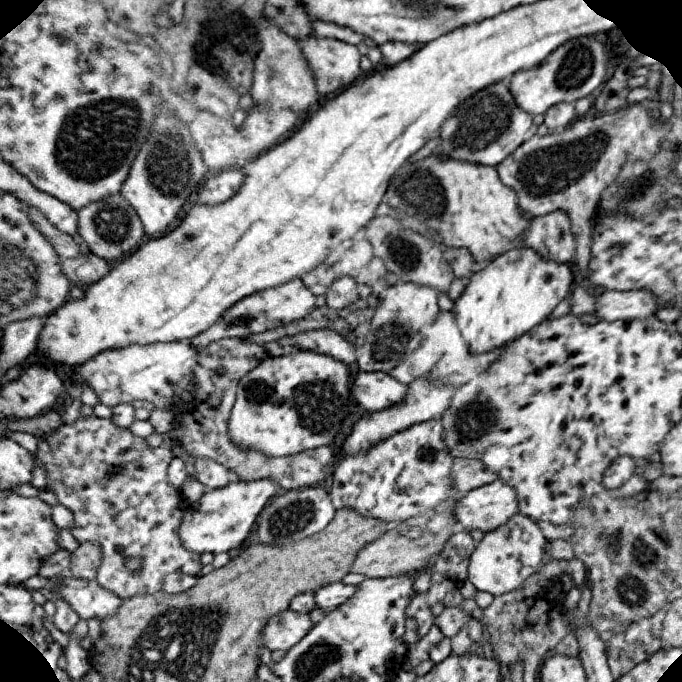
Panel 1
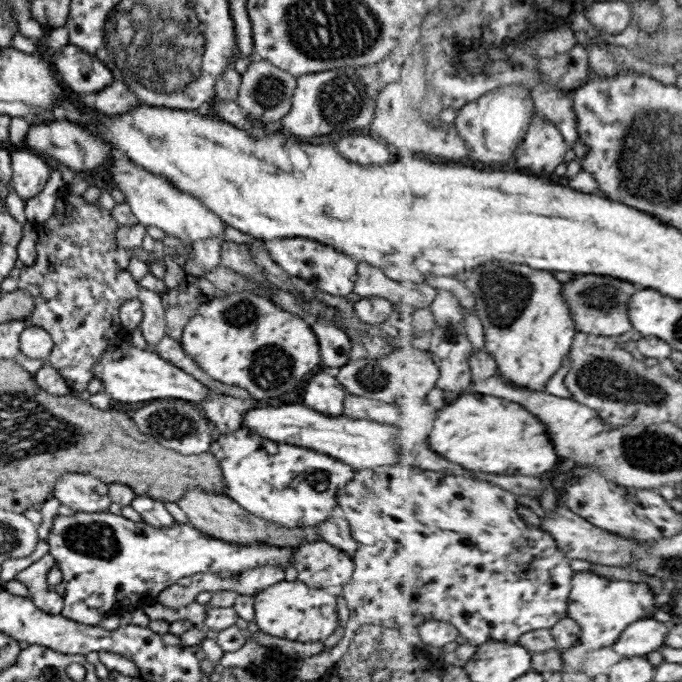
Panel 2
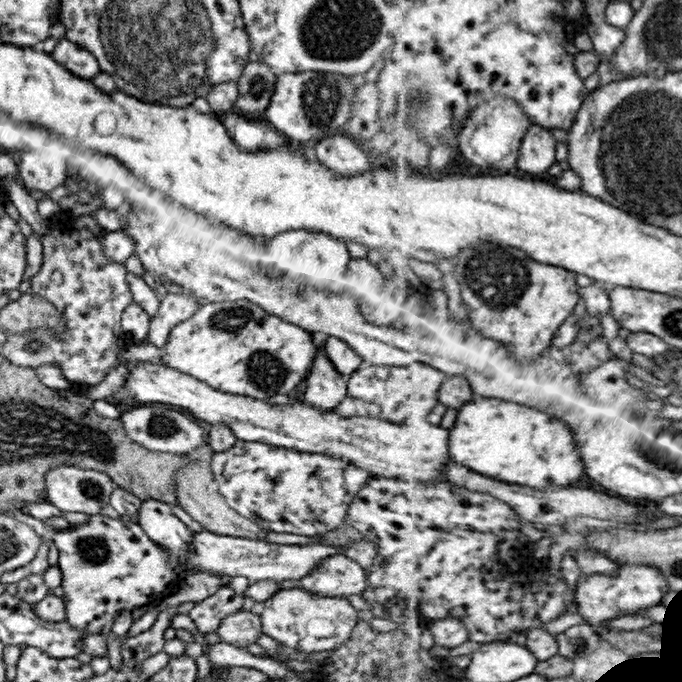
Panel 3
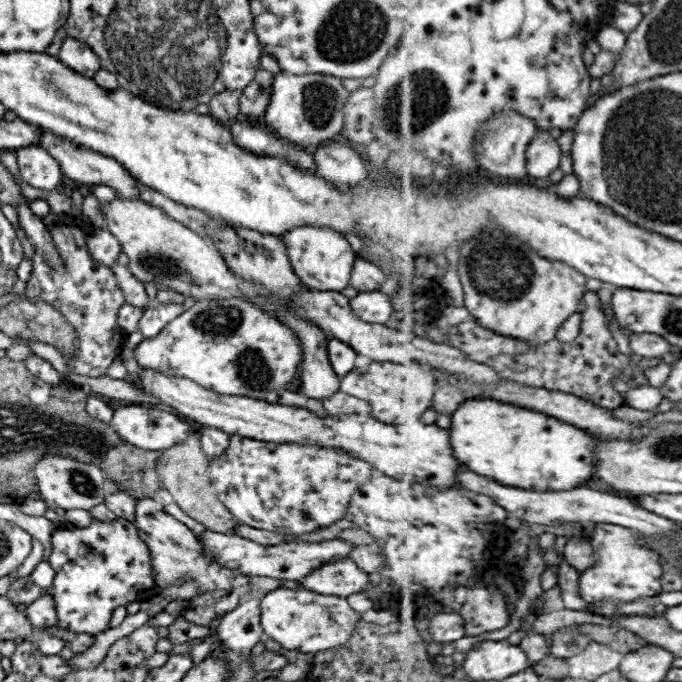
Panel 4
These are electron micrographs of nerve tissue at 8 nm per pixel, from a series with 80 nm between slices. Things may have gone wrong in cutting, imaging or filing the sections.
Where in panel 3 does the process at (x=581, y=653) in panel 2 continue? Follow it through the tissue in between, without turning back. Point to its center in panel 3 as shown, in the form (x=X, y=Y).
(x=600, y=598)

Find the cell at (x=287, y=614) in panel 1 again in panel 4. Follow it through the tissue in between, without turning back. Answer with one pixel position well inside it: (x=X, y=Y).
(x=63, y=482)

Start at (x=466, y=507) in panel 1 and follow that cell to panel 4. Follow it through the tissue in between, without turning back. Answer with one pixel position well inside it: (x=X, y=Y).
(x=341, y=579)

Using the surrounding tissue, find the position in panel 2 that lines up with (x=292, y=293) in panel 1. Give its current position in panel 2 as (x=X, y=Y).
(x=343, y=273)

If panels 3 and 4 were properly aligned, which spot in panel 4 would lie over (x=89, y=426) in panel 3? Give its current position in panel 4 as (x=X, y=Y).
(x=84, y=423)

